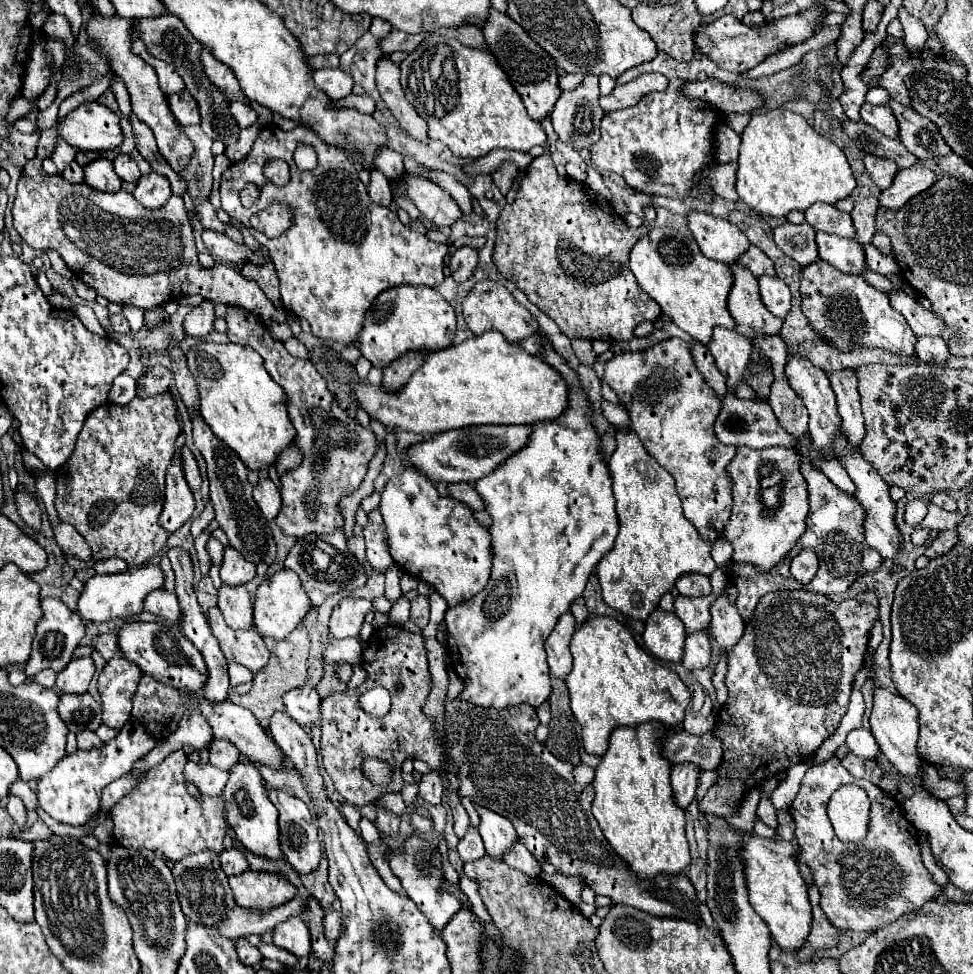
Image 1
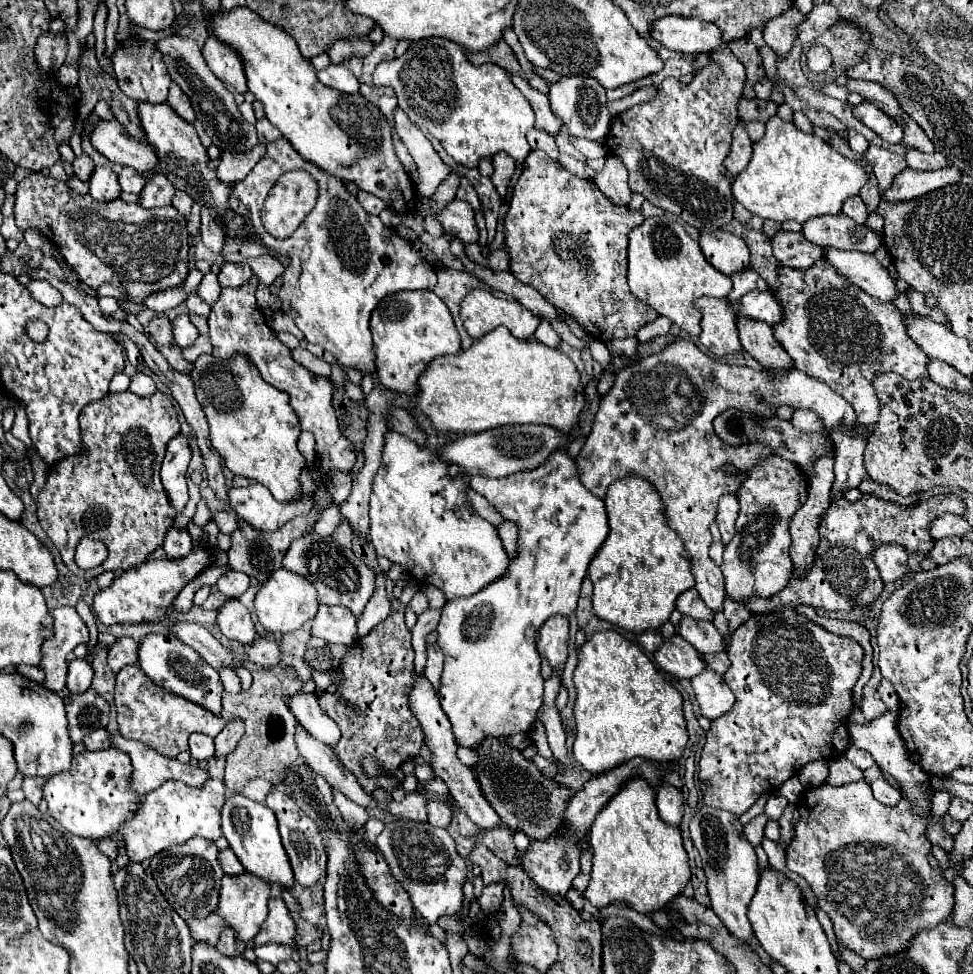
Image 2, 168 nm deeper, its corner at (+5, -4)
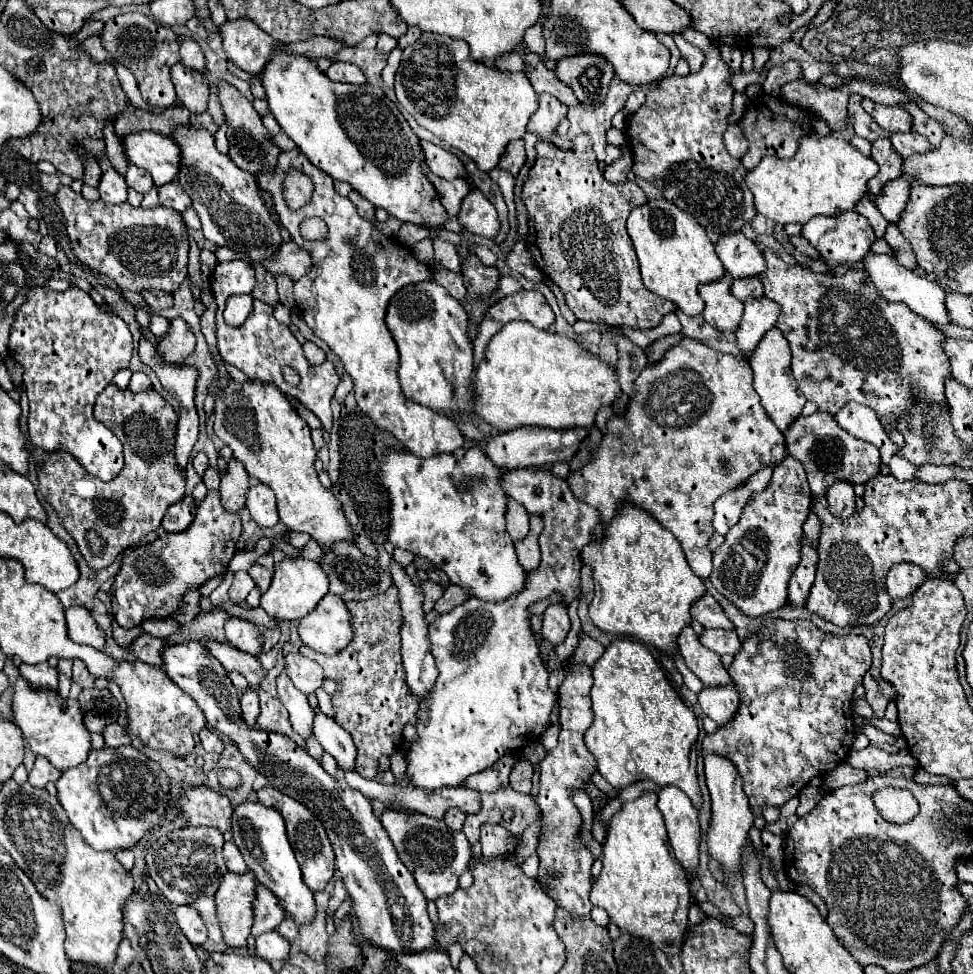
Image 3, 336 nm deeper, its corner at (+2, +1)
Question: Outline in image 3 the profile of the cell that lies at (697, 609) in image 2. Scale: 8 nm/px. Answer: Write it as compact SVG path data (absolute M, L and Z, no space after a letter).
M705 594L699 604L693 604L693 618L703 624L703 628L721 628L721 630L735 630L733 622L725 616L721 606L711 594Z

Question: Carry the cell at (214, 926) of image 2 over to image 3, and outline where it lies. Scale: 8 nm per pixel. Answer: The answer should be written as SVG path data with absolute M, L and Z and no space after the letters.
M177 906L175 908L175 922L181 932L189 938L191 944L201 946L207 940L207 928L199 916L199 912L191 906Z

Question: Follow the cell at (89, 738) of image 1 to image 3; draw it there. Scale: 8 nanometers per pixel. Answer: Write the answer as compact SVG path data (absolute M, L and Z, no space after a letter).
M109 724L105 730L103 730L103 736L105 736L105 744L109 748L117 748L117 746L125 746L125 744L131 744L131 738L127 734L127 730L119 724Z

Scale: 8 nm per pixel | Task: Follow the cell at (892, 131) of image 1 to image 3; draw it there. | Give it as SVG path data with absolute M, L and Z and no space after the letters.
M871 100L861 102L865 112L887 132L909 132L911 130L911 114L903 106L883 106Z

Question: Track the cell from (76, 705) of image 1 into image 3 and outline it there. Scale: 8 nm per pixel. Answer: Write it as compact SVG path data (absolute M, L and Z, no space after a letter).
M99 688L83 690L79 696L79 704L89 732L103 732L107 724L117 722L119 704L109 690Z

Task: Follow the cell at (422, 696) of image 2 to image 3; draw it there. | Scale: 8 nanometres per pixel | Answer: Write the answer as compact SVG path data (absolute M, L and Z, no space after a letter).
M391 560L389 564L391 576L393 576L393 584L399 590L399 600L401 600L401 614L403 614L403 626L401 626L401 656L403 656L403 666L407 672L407 686L409 690L421 700L435 684L437 680L437 668L435 668L435 660L431 656L431 648L429 648L429 632L427 632L427 620L425 620L425 610L423 610L423 600L421 600L421 588L417 584L411 582L411 578L407 576L405 568L401 564L397 564L395 560Z

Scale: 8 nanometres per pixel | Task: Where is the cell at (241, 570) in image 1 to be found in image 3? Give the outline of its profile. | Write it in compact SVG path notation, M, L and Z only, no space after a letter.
M237 572L237 574L235 574L235 580L233 580L231 588L229 588L229 598L231 598L233 602L241 604L241 602L245 602L247 594L249 594L253 588L255 588L253 578L251 578L247 572Z

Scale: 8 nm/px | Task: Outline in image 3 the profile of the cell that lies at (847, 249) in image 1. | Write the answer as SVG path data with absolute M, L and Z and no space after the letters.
M867 254L863 258L863 264L873 280L873 284L877 286L879 294L885 298L885 300L891 300L891 302L903 302L907 304L915 314L923 316L925 320L929 320L931 324L935 326L947 326L951 324L951 318L949 318L949 312L945 308L945 290L927 280L925 276L917 276L913 270L907 270L903 268L893 256L885 256L885 254Z

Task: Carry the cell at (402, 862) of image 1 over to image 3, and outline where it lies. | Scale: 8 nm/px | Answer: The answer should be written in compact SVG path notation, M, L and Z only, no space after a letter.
M385 810L381 822L389 832L389 838L401 862L415 876L415 882L427 900L437 900L439 896L453 894L457 890L457 880L467 868L471 858L471 846L463 832L449 830L445 822L437 818L429 818L423 814L395 812L395 810Z

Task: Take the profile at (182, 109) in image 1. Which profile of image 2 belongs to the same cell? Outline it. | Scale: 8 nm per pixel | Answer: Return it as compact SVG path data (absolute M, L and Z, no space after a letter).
M176 83L170 85L168 105L170 105L184 121L188 121L188 123L194 121L194 109L192 109L192 105L190 105L190 99L182 93L182 89L180 89Z

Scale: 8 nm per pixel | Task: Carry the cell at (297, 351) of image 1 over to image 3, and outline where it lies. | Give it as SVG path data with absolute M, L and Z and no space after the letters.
M305 342L305 344L303 344L303 350L305 350L305 356L307 356L309 364L317 366L317 364L323 364L323 362L325 362L325 352L323 352L317 344Z

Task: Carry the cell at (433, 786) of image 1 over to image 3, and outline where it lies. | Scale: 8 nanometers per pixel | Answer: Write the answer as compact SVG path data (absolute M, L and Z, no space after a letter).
M451 808L451 810L445 814L443 822L445 822L449 828L453 828L453 830L461 830L461 828L463 828L463 822L465 822L465 814L463 814L459 808Z

